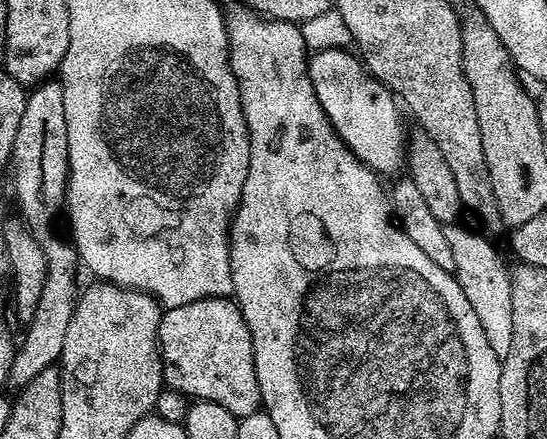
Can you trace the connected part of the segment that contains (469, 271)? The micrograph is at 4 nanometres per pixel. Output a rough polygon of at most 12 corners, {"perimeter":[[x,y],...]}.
{"perimeter":[[447,226],[455,277],[503,358],[512,345],[507,269],[479,232]]}

